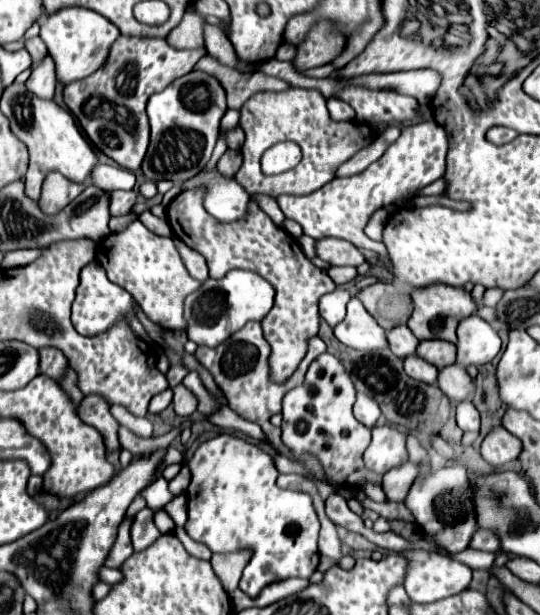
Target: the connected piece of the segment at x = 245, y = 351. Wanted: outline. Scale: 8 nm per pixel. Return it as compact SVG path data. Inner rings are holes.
M249 323L249 325L245 325L241 331L233 333L227 341L223 341L221 345L217 345L217 347L213 347L213 349L211 349L211 347L197 347L195 357L197 357L197 361L213 375L215 383L217 383L219 389L225 393L229 407L231 407L235 413L239 413L243 419L257 423L257 425L263 429L267 441L273 443L273 447L275 447L279 453L283 453L285 457L293 459L291 451L281 443L281 431L279 431L277 427L273 427L273 425L269 423L269 419L271 419L271 415L281 413L281 401L283 401L285 393L303 383L309 363L311 363L315 357L319 357L321 353L325 353L325 349L327 349L325 343L323 343L319 337L313 337L313 339L309 341L309 351L307 351L305 359L299 363L297 371L293 373L293 379L289 379L289 381L283 383L283 385L277 385L277 383L271 383L271 381L269 381L269 363L267 363L267 359L269 359L271 347L269 347L269 343L267 343L265 337L263 337L261 323Z

